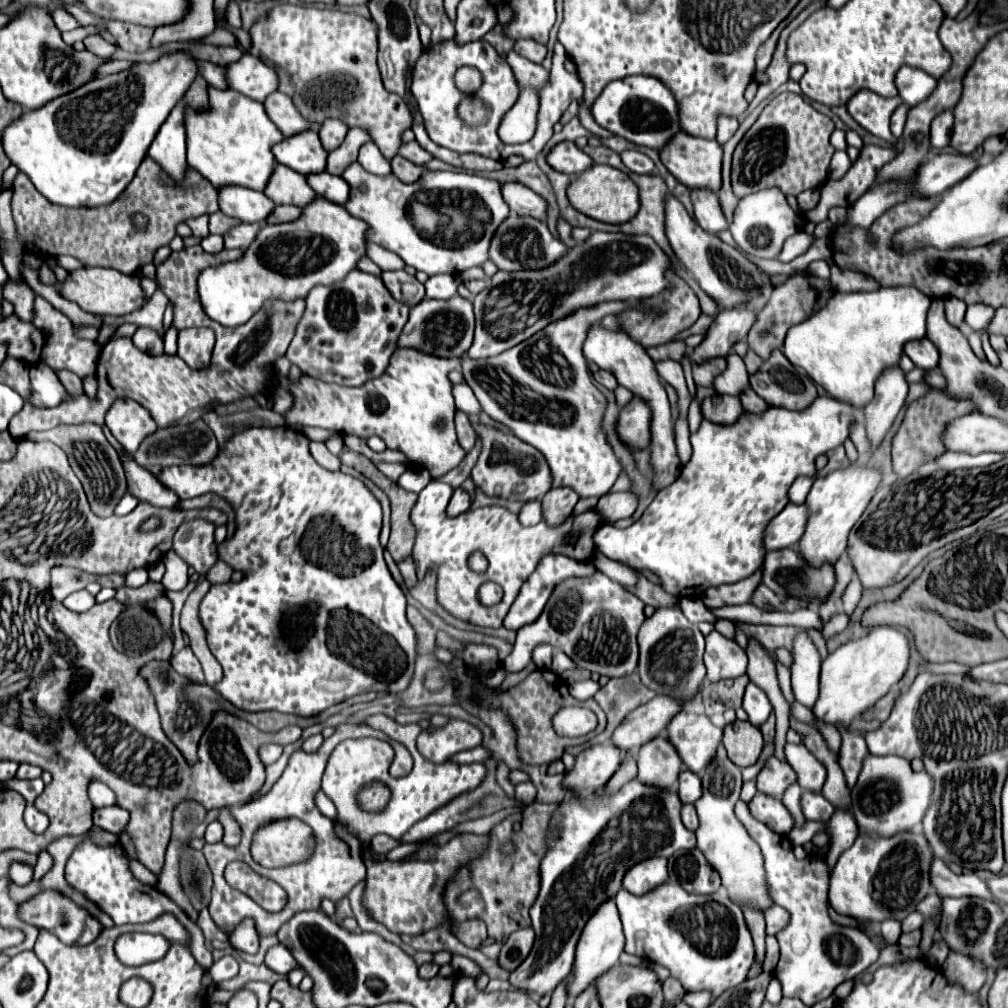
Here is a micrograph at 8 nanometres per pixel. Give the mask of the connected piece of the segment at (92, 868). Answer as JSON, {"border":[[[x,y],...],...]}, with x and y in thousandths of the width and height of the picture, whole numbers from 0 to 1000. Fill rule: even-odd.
{"border":[[[85,831],[83,835],[79,835],[73,841],[71,849],[67,851],[65,873],[69,875],[71,881],[79,883],[79,887],[83,887],[89,895],[93,895],[101,905],[105,905],[117,919],[119,917],[151,915],[153,911],[157,911],[159,907],[165,907],[165,905],[175,907],[175,911],[179,911],[179,915],[183,915],[183,919],[187,919],[187,923],[190,927],[190,948],[194,950],[194,954],[202,962],[206,962],[210,958],[212,950],[210,950],[208,940],[202,935],[202,927],[200,927],[198,919],[192,913],[188,913],[187,907],[179,899],[175,899],[175,895],[171,895],[167,889],[159,887],[159,883],[155,883],[153,879],[141,877],[139,873],[133,871],[133,867],[129,863],[129,851],[119,837],[101,839],[101,837],[93,835],[91,831]]]}

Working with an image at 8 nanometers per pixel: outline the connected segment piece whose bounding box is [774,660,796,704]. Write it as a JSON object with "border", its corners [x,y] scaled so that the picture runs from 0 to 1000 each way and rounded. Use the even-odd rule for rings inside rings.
{"border":[[[768,655],[770,659],[770,669],[772,669],[772,677],[774,677],[774,685],[778,688],[778,692],[782,694],[782,698],[788,698],[788,688],[786,688],[786,681],[784,681],[784,663],[774,659],[772,655]]]}

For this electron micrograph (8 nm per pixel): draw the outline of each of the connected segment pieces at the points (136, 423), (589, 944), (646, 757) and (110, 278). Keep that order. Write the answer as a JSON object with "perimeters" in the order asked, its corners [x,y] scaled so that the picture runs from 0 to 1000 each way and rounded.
{"perimeters":[[[[115,397],[105,411],[105,423],[130,450],[135,448],[146,433],[157,427],[147,407],[131,397]]],[[[609,893],[607,895],[599,895],[599,899],[595,903],[591,903],[591,907],[583,913],[583,919],[579,921],[579,927],[575,929],[575,937],[571,938],[569,962],[567,962],[567,968],[565,968],[563,976],[562,976],[563,990],[569,992],[589,972],[593,972],[599,964],[607,962],[607,958],[613,956],[613,950],[615,950],[617,944],[619,944],[619,927],[617,927],[617,919],[615,919],[611,897],[609,897]]],[[[651,730],[633,744],[633,772],[635,776],[647,776],[647,780],[673,782],[673,770],[677,766],[677,754],[663,730]]],[[[79,266],[69,270],[67,278],[60,282],[60,290],[63,296],[73,298],[83,310],[97,312],[97,313],[123,313],[139,308],[145,304],[147,294],[143,292],[139,284],[139,274],[137,272],[119,272],[117,268],[109,266]]]]}

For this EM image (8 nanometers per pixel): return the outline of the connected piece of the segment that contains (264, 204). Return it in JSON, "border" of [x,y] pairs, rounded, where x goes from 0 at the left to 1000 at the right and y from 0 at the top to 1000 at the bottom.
{"border":[[[240,185],[216,188],[216,192],[218,192],[218,208],[224,214],[236,216],[238,220],[264,222],[264,216],[274,206],[274,202],[268,196],[264,196],[264,192],[244,188]]]}

